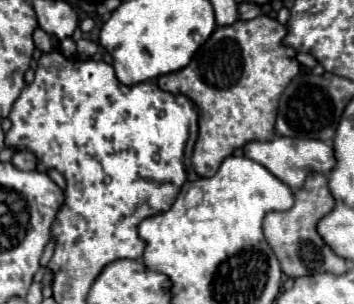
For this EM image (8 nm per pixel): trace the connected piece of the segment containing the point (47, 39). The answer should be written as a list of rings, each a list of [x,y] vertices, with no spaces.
[[[36,29],[36,31],[34,31],[34,43],[36,43],[36,47],[38,47],[42,53],[54,51],[54,39],[52,39],[48,33],[44,33],[42,29]]]

